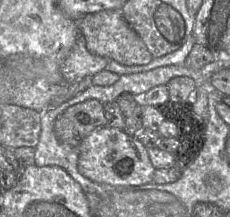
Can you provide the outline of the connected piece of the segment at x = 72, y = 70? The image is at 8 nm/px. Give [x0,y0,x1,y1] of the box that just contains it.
[61,35,108,83]

